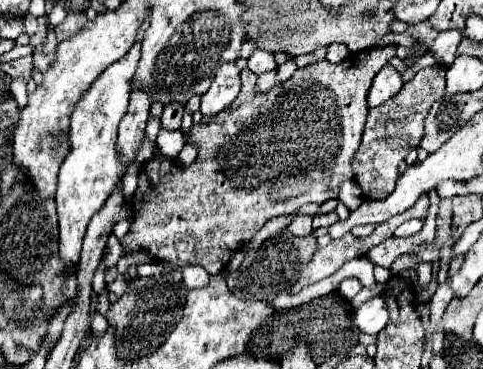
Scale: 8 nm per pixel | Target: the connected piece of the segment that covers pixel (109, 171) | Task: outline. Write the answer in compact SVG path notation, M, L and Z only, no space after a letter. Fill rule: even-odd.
M147 21L139 27L139 41L129 49L129 53L105 69L99 79L81 97L79 107L71 115L69 127L69 155L65 157L59 171L59 185L55 193L57 217L59 217L59 255L65 263L79 263L81 241L91 217L101 209L103 201L111 195L111 189L123 177L127 163L117 153L117 127L127 113L131 81L141 57L141 39L145 35Z

